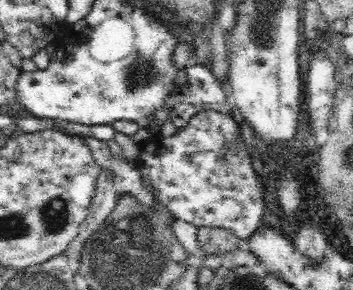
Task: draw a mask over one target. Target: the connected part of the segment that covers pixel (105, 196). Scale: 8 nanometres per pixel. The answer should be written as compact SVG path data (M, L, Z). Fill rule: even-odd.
M102 169L96 183L96 190L94 191L89 213L80 225L79 235L73 239L73 243L71 243L73 247L69 247L64 251L74 274L79 271L83 245L94 235L94 232L100 229L101 223L109 217L117 203L119 189L113 179L115 179L115 176L113 176L111 170Z

